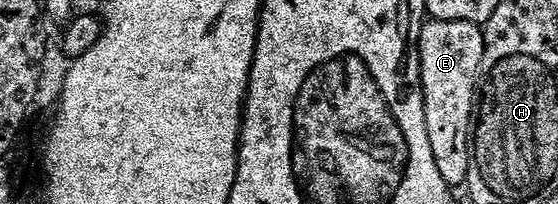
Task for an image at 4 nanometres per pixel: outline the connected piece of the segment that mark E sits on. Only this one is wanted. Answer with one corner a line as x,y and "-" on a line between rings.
427,18
418,34
418,79
422,83
428,145
432,145
432,157
436,157
436,169
440,169
440,177
444,177
444,181
451,185
465,184
468,173
472,146
472,112
476,107
476,84
483,53
482,27
476,23

